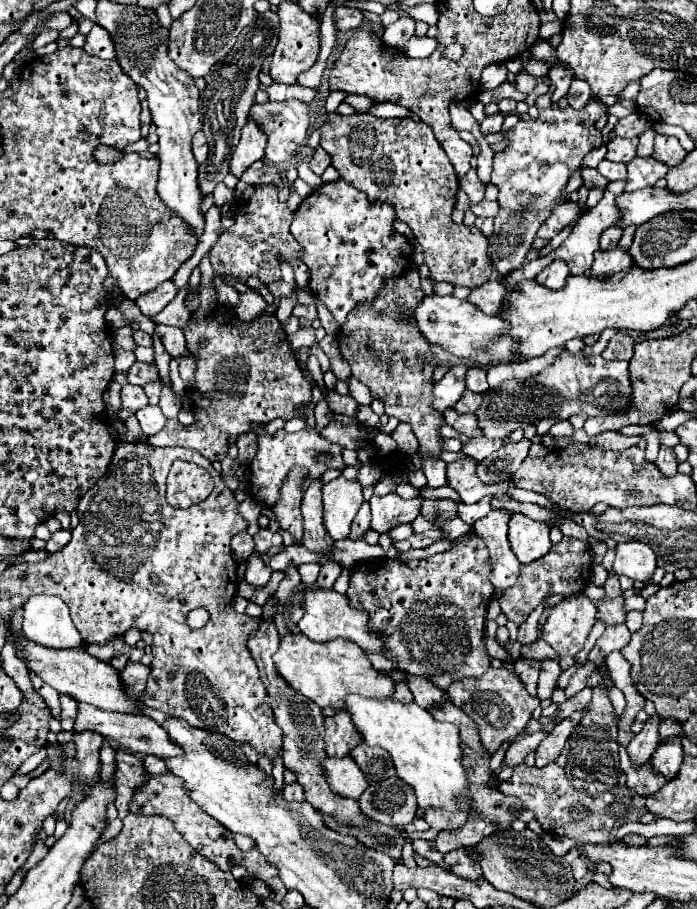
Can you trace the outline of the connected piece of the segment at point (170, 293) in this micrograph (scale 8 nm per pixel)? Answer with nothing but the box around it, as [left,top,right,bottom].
[135,280,177,318]

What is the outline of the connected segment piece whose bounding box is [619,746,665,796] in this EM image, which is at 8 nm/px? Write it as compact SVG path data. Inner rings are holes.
M621 746L621 768L627 776L627 788L637 792L639 796L651 796L657 790L661 790L661 786L665 786L665 778L659 778L659 774L655 774L651 762L645 762L639 770L635 770L627 758L627 750Z

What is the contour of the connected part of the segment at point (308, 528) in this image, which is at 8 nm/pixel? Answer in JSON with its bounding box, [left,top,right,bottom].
[301,478,333,552]

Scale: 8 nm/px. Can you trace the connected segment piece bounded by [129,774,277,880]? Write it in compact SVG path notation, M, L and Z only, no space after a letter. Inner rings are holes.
M151 774L147 776L147 782L139 788L135 788L135 796L129 802L129 812L131 814L143 814L143 816L165 816L167 820L171 820L175 824L175 830L209 862L217 864L221 870L231 870L233 866L241 864L249 870L249 874L257 876L259 880L269 880L273 876L277 876L277 868L269 862L265 862L263 854L259 854L257 850L251 852L243 852L233 844L231 832L223 830L223 826L219 826L219 822L215 822L215 818L211 818L201 806L197 806L195 802L191 802L191 798L187 798L187 792L183 790L183 784L179 782L179 778L171 776L171 774Z

